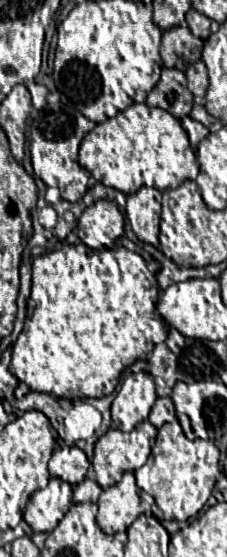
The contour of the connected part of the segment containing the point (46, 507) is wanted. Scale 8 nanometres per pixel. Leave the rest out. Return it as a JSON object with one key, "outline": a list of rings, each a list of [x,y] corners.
{"outline":[[[51,478],[49,486],[31,494],[23,520],[33,532],[51,532],[65,516],[73,500],[71,486],[59,478]]]}

